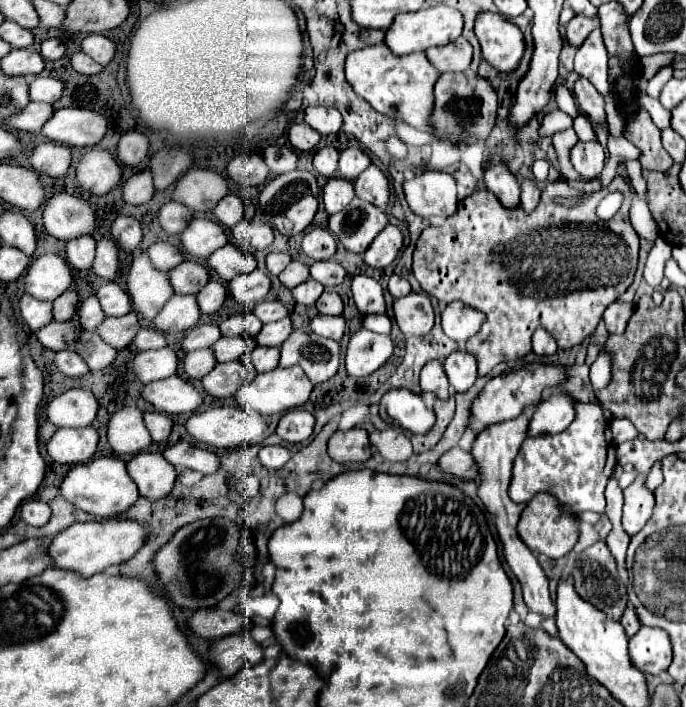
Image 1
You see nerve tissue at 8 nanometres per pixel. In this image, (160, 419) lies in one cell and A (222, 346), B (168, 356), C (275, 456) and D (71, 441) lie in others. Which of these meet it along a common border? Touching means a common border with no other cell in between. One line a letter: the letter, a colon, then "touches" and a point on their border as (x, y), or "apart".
A: apart
B: apart
C: apart
D: apart

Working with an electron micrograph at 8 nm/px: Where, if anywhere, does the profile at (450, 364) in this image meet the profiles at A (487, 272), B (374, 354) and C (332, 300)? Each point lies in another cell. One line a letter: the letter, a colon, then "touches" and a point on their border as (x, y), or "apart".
A: touches (475, 358)
B: apart
C: apart

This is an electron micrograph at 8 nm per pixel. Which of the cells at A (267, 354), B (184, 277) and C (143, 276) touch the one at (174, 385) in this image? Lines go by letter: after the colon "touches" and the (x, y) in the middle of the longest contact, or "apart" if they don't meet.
A: apart
B: apart
C: apart

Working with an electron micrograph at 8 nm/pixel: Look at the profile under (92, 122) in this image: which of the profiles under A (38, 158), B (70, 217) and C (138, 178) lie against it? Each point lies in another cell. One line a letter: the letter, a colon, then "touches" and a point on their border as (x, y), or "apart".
A: touches (60, 143)
B: apart
C: apart

